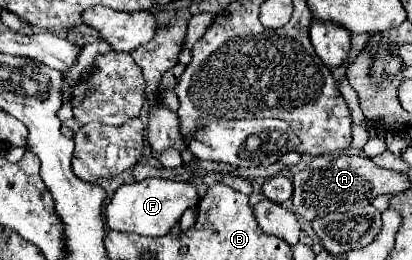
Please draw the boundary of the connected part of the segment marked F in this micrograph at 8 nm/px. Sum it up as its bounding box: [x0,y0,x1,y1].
[105,179,199,237]

